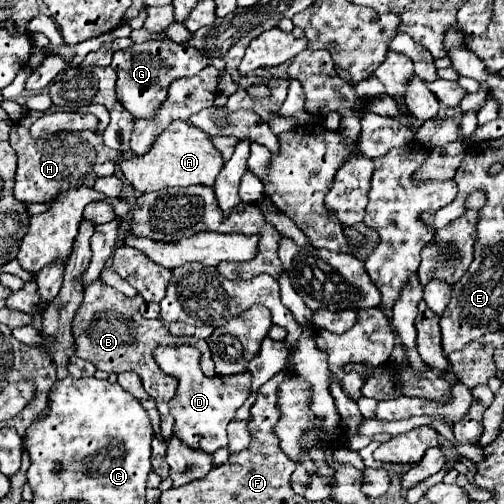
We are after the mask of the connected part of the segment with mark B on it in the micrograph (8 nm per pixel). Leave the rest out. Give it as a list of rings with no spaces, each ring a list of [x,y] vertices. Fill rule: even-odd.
[[[95,279],[85,287],[83,303],[77,309],[73,317],[73,335],[77,339],[77,357],[93,363],[99,371],[115,373],[121,371],[133,371],[137,373],[143,383],[145,391],[157,401],[171,401],[175,397],[177,381],[173,377],[167,377],[163,371],[157,369],[153,359],[153,347],[157,345],[177,345],[177,343],[189,343],[201,349],[201,369],[207,377],[215,377],[215,363],[211,359],[211,351],[207,347],[205,339],[191,339],[191,337],[173,337],[161,319],[145,319],[139,313],[139,305],[143,303],[141,295],[129,299],[117,289],[105,285],[103,281]]]

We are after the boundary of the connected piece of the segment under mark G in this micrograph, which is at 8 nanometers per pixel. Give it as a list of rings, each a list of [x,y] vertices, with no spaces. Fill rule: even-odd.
[[[145,41],[141,45],[131,45],[113,55],[111,67],[117,71],[117,99],[135,119],[153,119],[155,111],[163,105],[169,85],[179,77],[197,75],[209,61],[197,49],[163,41]]]

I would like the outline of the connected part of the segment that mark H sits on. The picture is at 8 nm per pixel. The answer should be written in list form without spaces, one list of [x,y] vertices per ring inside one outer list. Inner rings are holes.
[[[31,111],[25,113],[23,119],[19,119],[11,131],[11,147],[17,153],[17,173],[15,173],[15,189],[13,197],[21,203],[49,203],[55,199],[55,195],[77,189],[77,187],[93,187],[99,177],[113,175],[115,165],[119,163],[119,155],[113,149],[107,149],[103,143],[103,131],[109,125],[109,113],[99,113],[99,123],[91,131],[61,131],[55,135],[49,135],[47,139],[35,139],[29,133],[31,121],[35,121],[37,115]]]

